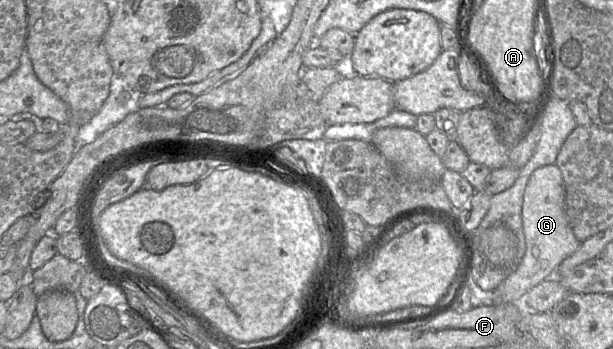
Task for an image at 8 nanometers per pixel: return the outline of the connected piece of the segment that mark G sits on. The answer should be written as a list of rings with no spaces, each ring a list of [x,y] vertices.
[[[556,164],[534,170],[525,188],[522,205],[522,224],[525,236],[525,254],[518,268],[488,295],[485,301],[496,304],[520,304],[527,293],[541,282],[553,277],[563,260],[581,245],[575,237],[565,211],[565,185]]]

